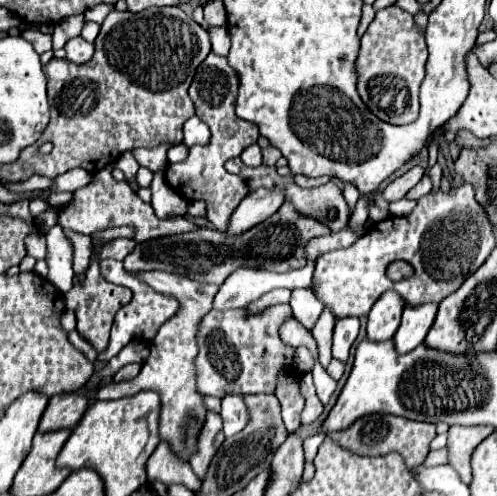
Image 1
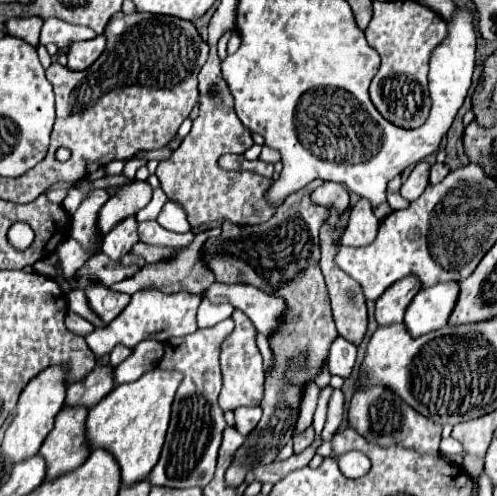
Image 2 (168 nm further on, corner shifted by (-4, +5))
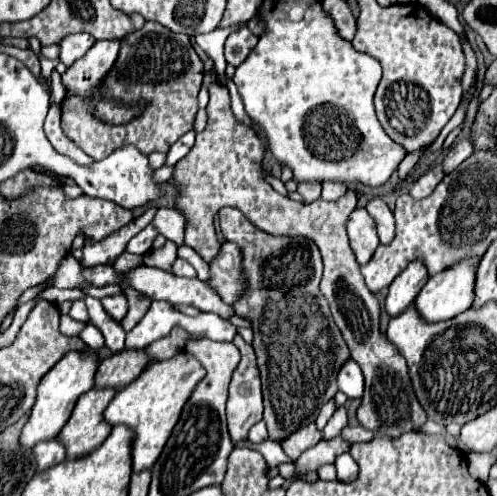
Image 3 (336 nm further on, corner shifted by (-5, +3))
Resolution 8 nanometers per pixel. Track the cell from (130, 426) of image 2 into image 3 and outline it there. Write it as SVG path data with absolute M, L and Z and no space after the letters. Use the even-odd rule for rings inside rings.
M179 352L177 356L149 364L139 378L135 378L127 388L119 390L115 398L109 402L109 406L103 412L103 418L111 424L123 424L133 432L133 442L131 442L131 458L133 458L133 472L143 472L149 470L155 460L159 458L173 426L179 420L181 408L185 404L185 398L189 398L189 392L197 386L197 380L205 376L205 370L197 360L187 356L187 352Z

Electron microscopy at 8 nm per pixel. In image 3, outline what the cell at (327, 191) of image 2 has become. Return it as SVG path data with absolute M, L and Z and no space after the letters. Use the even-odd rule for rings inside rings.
M323 184L321 198L325 198L325 200L339 200L341 196L345 196L345 192L347 192L345 184Z

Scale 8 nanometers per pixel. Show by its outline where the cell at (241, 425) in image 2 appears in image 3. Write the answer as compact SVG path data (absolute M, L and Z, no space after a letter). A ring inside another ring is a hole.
M261 420L261 422L257 422L257 424L253 424L251 426L251 430L249 430L249 436L247 436L251 442L263 442L265 438L267 438L267 428L265 428L265 422Z

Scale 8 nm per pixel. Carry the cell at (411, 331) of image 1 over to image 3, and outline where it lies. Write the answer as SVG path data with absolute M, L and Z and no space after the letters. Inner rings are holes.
M465 260L429 280L415 300L415 310L429 322L449 320L471 308L473 302L473 274L477 260Z

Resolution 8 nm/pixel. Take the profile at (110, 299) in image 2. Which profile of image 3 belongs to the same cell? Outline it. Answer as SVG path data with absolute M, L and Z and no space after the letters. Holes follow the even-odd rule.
M109 296L109 298L103 298L101 300L105 312L115 318L117 322L123 320L123 316L127 314L127 298L125 296Z

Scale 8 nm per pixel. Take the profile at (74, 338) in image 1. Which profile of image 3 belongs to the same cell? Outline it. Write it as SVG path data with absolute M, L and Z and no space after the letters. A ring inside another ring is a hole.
M61 316L61 332L67 334L67 336L73 336L73 334L79 334L87 324L85 322L79 322L79 320L73 320L71 316Z

